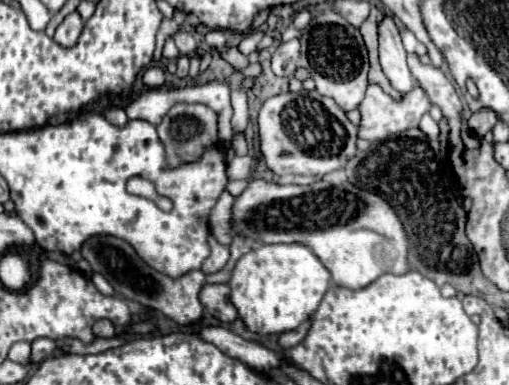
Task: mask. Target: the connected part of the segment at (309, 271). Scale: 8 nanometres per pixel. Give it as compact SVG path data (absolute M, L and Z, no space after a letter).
M301 243L261 245L237 261L231 275L231 303L253 333L279 335L305 323L319 307L329 285L331 273L309 247Z

